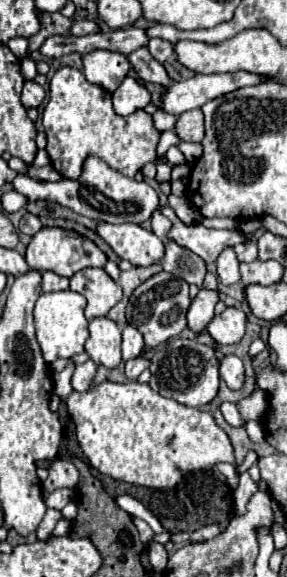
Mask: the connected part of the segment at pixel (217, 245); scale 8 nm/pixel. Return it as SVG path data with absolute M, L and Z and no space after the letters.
M168 206L162 208L160 212L172 220L172 230L170 230L168 238L178 242L180 246L192 250L194 254L198 254L206 264L216 262L218 254L224 248L236 246L236 244L248 240L240 230L214 230L214 228L206 228L202 224L186 226L184 222L180 222L176 218L176 214Z

